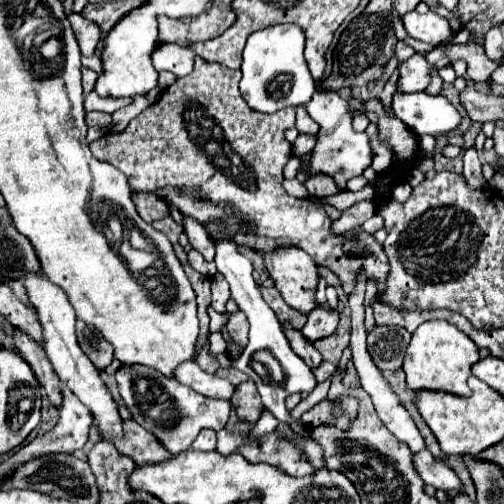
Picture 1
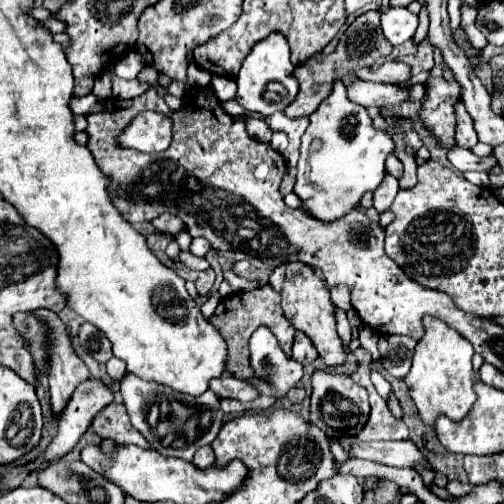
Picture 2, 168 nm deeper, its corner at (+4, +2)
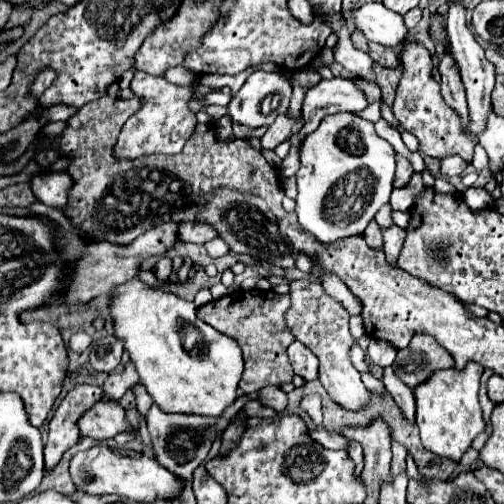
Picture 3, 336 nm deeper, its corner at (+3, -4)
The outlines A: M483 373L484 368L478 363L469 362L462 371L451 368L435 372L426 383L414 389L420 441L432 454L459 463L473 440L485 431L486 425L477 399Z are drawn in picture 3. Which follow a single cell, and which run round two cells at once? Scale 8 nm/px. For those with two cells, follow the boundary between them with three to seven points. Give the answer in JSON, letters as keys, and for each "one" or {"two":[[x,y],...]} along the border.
{"A":"one"}

